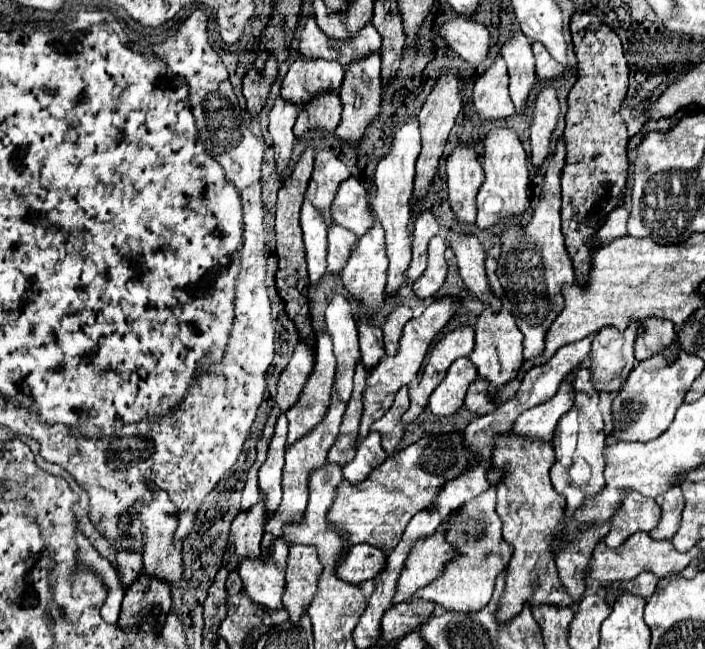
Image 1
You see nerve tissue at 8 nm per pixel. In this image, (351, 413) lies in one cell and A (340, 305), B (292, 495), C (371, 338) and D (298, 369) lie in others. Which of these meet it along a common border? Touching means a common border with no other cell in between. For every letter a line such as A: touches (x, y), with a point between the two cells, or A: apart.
A: touches (353, 383)
B: touches (337, 434)
C: touches (364, 366)
D: apart

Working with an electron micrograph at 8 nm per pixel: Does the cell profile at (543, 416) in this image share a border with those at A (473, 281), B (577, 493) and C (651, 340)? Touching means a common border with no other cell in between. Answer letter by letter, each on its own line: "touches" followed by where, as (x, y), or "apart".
A: apart
B: touches (568, 410)
C: apart

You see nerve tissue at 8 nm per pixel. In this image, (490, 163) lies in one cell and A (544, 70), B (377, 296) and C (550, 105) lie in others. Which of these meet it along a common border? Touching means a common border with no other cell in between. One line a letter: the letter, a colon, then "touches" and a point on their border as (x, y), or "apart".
A: apart
B: apart
C: touches (528, 159)

